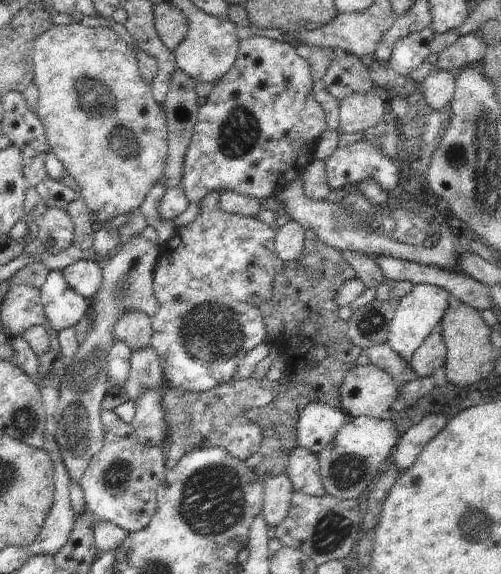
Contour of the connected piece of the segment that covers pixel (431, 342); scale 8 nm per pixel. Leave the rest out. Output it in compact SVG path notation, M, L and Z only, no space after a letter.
M431 332L413 355L411 368L416 377L433 377L443 371L446 356L443 336L438 332Z

